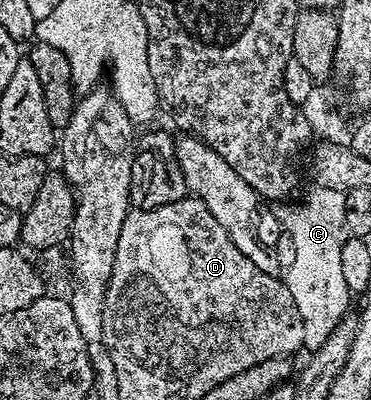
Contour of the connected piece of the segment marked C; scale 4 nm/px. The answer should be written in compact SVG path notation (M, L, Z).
M317 186L302 202L285 204L279 217L287 242L293 245L293 259L283 270L285 287L299 308L303 320L304 349L312 352L323 348L340 322L346 321L351 293L343 280L342 251L347 237L345 228L346 191Z

